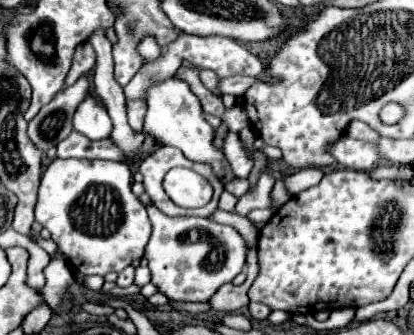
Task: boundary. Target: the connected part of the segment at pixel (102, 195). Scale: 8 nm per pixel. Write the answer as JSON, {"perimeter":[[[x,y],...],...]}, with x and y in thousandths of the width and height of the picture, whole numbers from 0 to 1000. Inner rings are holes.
{"perimeter":[[[130,475],[101,516],[87,600],[87,660],[126,696],[140,743],[159,761],[174,797],[198,821],[290,815],[300,797],[343,773],[362,713],[367,672],[348,612],[314,570],[319,516],[295,481],[217,481],[217,475]]]}

